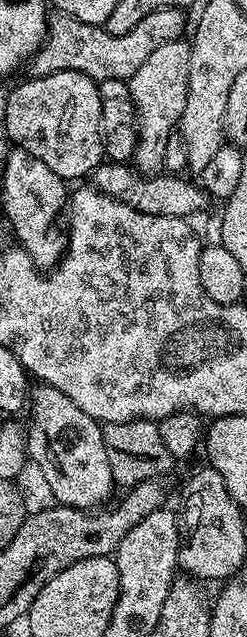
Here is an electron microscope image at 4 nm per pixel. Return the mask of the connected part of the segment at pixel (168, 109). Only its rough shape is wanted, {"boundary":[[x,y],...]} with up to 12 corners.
{"boundary":[[186,39],[156,44],[127,81],[134,167],[164,171],[189,86]]}

